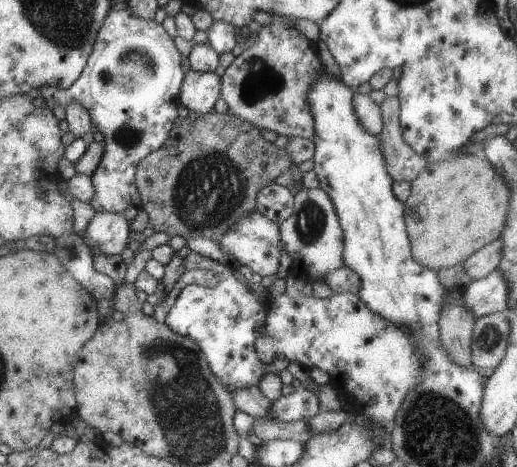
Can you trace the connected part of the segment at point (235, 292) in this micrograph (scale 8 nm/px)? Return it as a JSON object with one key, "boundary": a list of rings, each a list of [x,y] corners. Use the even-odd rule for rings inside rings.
{"boundary":[[[191,251],[182,259],[182,269],[184,272],[189,269],[210,269],[219,274],[220,280],[212,288],[201,288],[195,284],[182,287],[163,323],[175,334],[190,338],[199,347],[209,369],[228,393],[236,388],[256,386],[264,374],[278,374],[286,368],[289,363],[286,358],[276,357],[268,363],[258,359],[254,342],[263,325],[265,303],[256,301],[254,293],[246,287],[250,285],[240,283],[232,274],[230,265],[220,264]]]}

